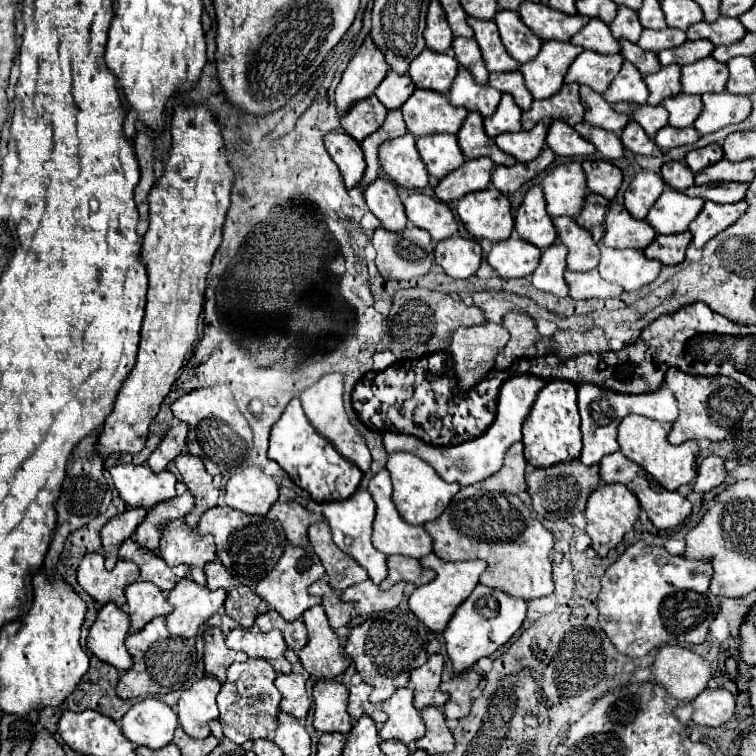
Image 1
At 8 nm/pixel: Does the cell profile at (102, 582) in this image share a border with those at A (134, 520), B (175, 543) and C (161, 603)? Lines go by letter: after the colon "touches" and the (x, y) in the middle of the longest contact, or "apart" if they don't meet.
A: touches (105, 565)
B: apart
C: touches (124, 591)

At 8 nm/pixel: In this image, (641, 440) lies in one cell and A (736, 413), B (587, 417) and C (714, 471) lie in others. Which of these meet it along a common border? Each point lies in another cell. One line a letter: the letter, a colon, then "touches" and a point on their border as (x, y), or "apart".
A: touches (679, 443)
B: touches (640, 415)
C: touches (695, 477)

